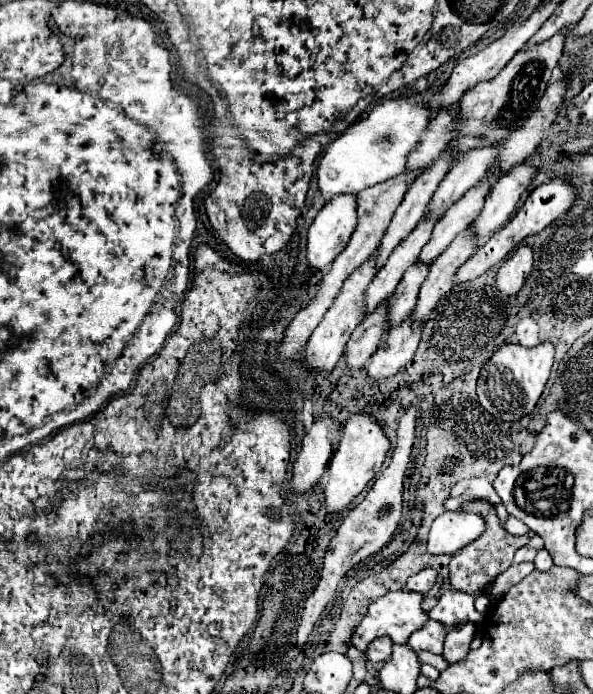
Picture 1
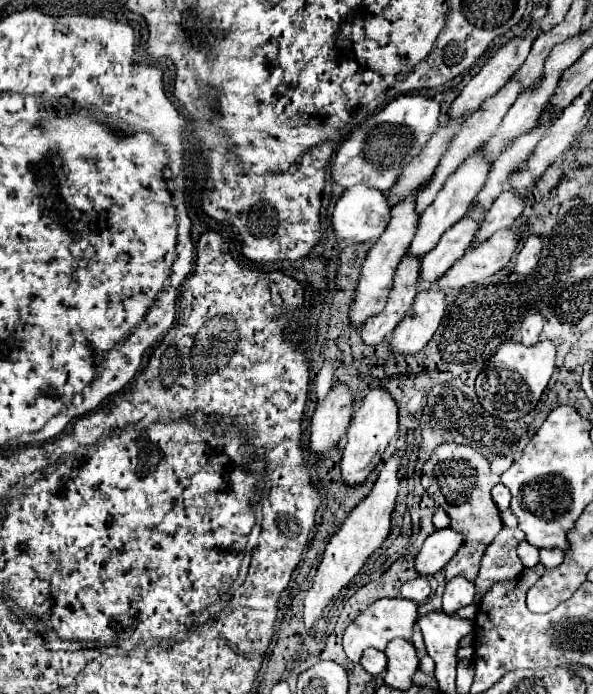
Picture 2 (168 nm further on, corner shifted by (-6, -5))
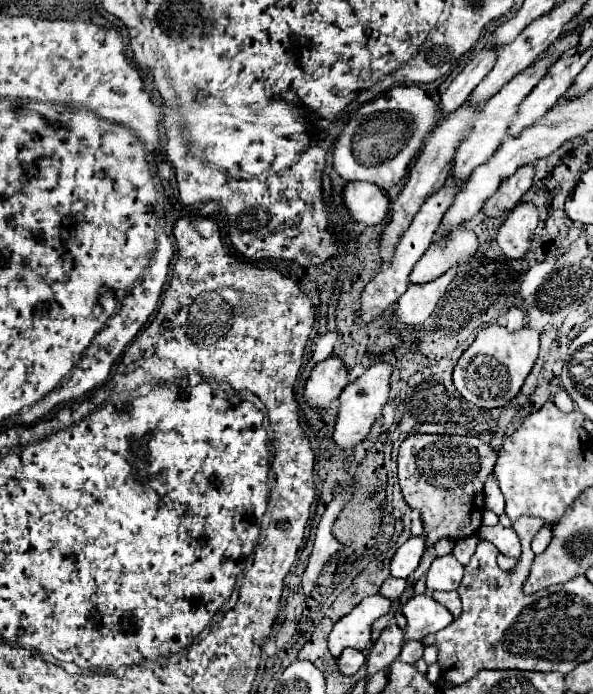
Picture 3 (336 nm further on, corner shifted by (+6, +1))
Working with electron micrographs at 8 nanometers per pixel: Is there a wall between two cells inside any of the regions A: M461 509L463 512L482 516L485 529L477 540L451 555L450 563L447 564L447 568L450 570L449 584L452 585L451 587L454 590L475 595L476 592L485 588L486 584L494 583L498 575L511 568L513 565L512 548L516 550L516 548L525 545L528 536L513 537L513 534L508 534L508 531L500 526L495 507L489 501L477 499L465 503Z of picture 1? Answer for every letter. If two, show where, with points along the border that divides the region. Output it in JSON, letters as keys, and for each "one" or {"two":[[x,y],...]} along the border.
{"A":"one"}

